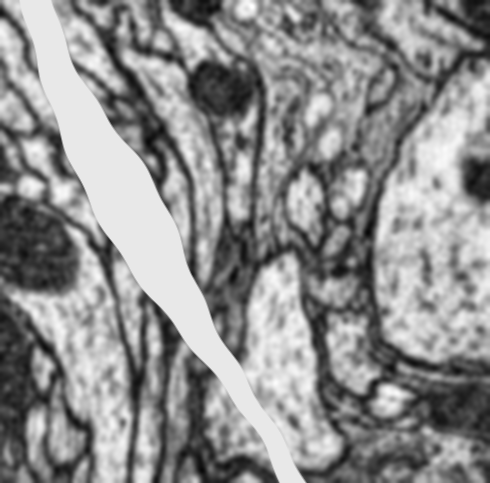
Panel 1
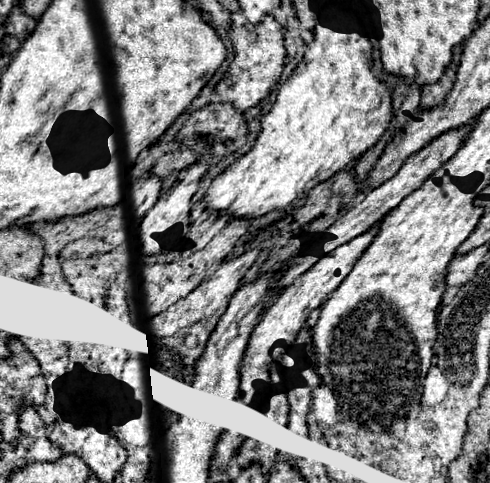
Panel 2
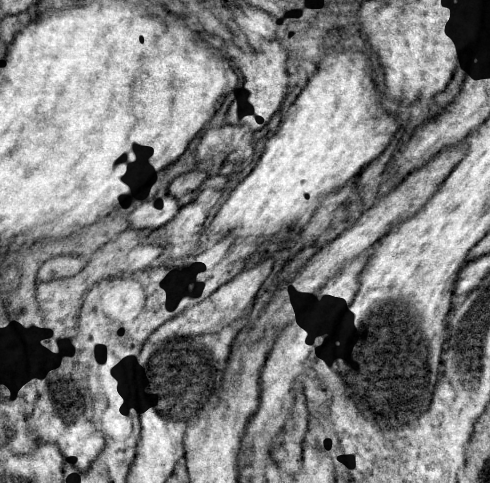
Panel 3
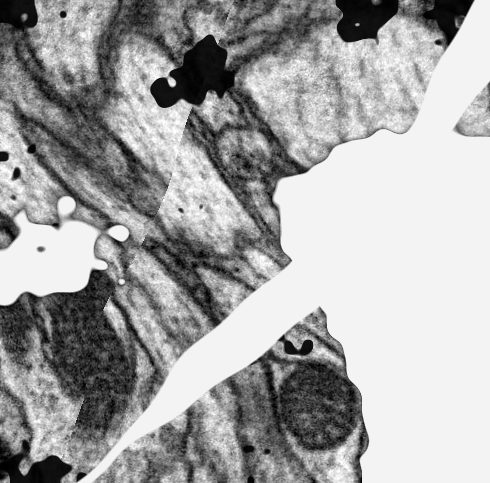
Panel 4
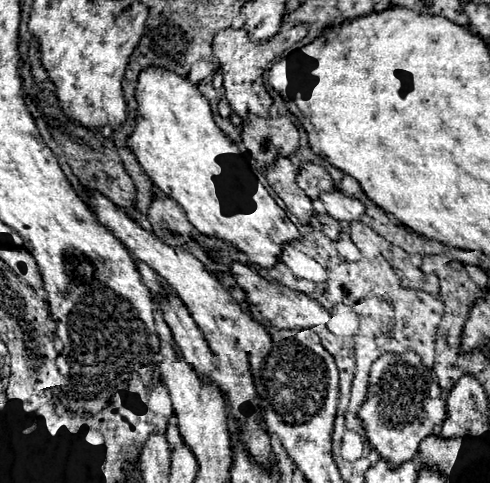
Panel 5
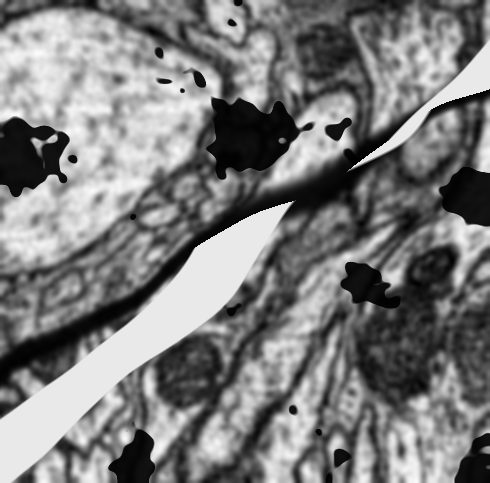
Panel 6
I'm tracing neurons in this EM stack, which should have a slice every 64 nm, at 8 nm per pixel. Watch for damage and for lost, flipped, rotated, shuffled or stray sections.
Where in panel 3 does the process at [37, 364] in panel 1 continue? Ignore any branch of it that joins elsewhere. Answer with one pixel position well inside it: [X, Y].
[474, 272]

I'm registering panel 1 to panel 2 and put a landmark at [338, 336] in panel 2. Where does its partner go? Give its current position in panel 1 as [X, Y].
[69, 245]

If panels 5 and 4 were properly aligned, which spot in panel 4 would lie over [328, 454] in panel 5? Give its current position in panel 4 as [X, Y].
[351, 478]

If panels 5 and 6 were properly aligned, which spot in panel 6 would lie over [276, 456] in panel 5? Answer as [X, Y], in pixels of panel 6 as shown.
[197, 439]

